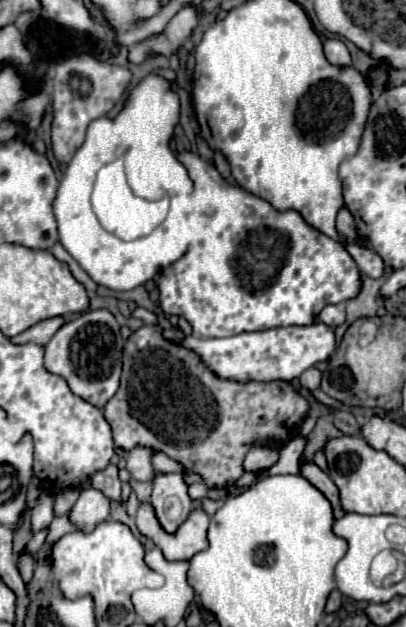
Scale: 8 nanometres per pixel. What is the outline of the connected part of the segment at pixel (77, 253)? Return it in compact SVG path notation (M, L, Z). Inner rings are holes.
M150 74L130 92L124 110L116 118L96 118L90 122L86 140L76 152L76 156L70 160L54 200L54 216L58 222L60 242L70 252L70 256L88 272L88 276L96 284L102 284L110 290L132 290L152 280L164 266L168 266L162 270L158 280L162 310L166 314L184 316L192 326L194 334L204 338L234 336L240 332L256 332L256 330L268 330L278 326L292 326L292 324L306 326L316 322L320 310L326 304L340 304L342 300L354 298L360 290L360 270L342 244L334 242L326 234L312 230L294 210L276 212L266 200L254 196L244 188L236 188L228 184L212 162L204 162L200 156L192 152L178 154L178 160L186 166L188 172L184 170L184 166L176 160L175 154L168 146L170 136L174 132L174 124L178 122L178 112L180 112L180 104L176 92L170 88L170 84L164 78ZM132 146L146 150L146 166L150 162L150 168L154 168L152 182L148 184L142 182L142 174L138 172L142 166L136 164L138 160L126 154ZM112 158L124 158L124 178L134 196L138 196L132 188L132 184L136 182L138 184L136 190L140 190L140 198L144 200L168 198L168 214L164 222L156 226L150 234L138 236L134 240L122 240L102 230L100 222L96 220L92 210L94 182L98 170L110 164Z

